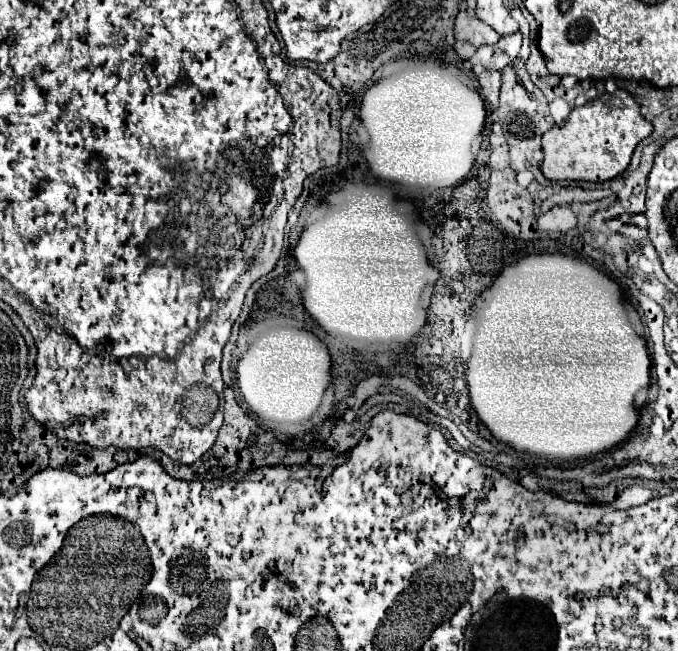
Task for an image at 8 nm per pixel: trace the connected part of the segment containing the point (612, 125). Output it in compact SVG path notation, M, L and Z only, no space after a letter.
M619 88L613 94L603 94L585 106L573 108L563 124L555 124L543 134L545 158L541 162L541 172L549 180L611 180L629 166L635 146L651 136L651 132L653 126L641 116L635 98Z

